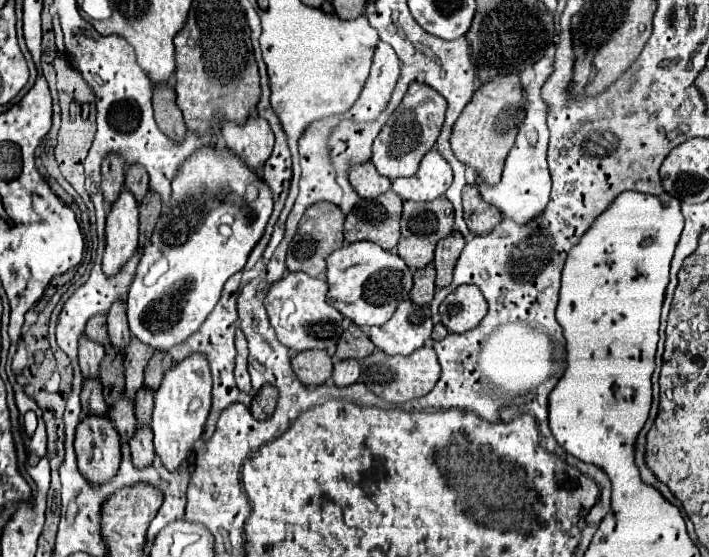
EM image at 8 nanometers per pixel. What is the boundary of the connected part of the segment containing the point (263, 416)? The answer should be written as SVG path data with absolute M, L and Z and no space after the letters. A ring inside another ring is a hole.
M265 384L257 394L255 394L255 398L253 398L253 402L251 402L251 414L257 418L257 420L267 420L271 414L273 414L273 410L275 410L275 406L277 406L277 388L273 386L273 384Z

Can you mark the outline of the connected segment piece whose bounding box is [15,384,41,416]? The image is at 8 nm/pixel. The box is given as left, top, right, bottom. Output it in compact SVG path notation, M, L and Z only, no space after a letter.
M15 384L15 400L17 400L17 408L19 408L19 414L21 414L21 416L23 416L27 410L35 410L35 412L41 416L37 402L35 402L33 398L29 398L29 396L25 394L25 390L23 390L23 386L19 386L19 384Z

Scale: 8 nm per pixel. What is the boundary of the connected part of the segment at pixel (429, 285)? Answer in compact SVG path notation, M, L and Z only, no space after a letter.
M429 264L413 274L413 288L409 292L409 298L419 306L427 306L433 300L433 294L435 294L435 268L433 264Z

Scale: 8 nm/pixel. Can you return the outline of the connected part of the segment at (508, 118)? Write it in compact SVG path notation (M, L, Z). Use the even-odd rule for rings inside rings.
M503 76L495 78L487 84L483 84L471 98L471 102L463 108L461 116L457 118L453 132L451 132L451 150L455 158L471 166L477 176L487 184L495 186L501 180L503 162L513 148L513 142L517 138L517 126L525 118L525 106L523 106L523 90L519 84L519 76Z

